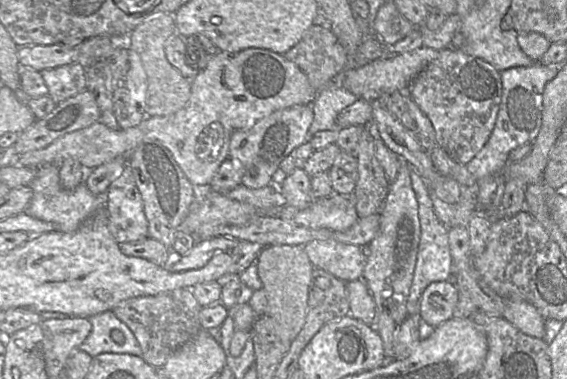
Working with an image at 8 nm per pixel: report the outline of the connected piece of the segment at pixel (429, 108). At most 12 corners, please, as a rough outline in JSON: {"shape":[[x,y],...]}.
{"shape":[[449,47],[405,94],[466,165],[494,128],[501,73]]}

